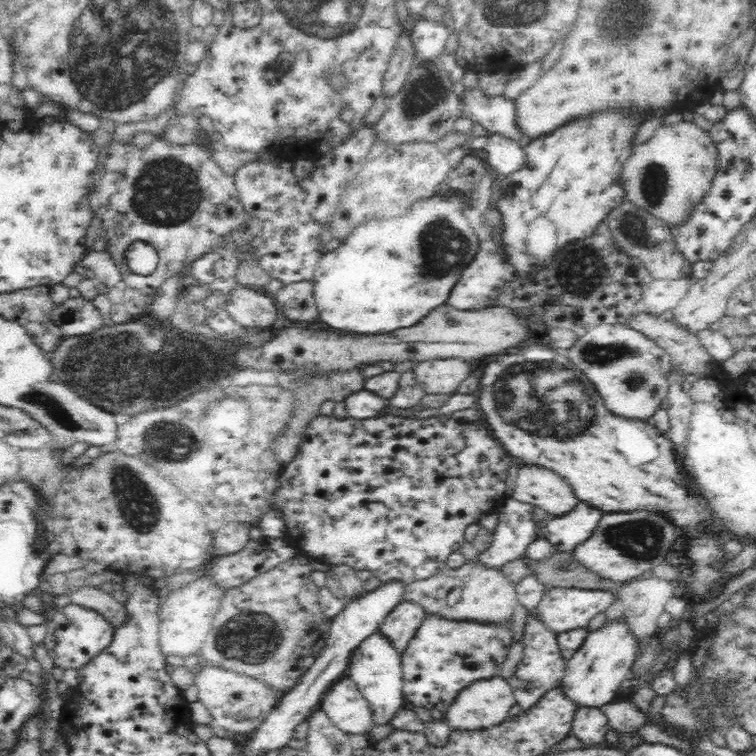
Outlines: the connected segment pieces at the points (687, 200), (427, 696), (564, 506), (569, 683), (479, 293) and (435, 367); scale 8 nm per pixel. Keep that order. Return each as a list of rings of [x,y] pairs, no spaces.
[[[674,116],[670,124],[664,124],[652,136],[640,144],[636,144],[633,153],[624,162],[622,183],[626,189],[627,200],[638,207],[652,213],[656,218],[666,216],[670,222],[682,222],[688,216],[689,208],[706,194],[711,180],[717,171],[717,150],[706,130],[694,121]]]
[[[428,614],[424,617],[422,624],[420,624],[418,630],[414,633],[414,636],[408,642],[408,646],[401,652],[401,669],[403,672],[404,682],[403,687],[401,688],[401,693],[403,698],[407,703],[407,706],[424,709],[428,714],[430,714],[431,720],[443,720],[446,716],[446,712],[450,710],[456,696],[461,690],[470,686],[472,682],[476,680],[484,680],[484,678],[492,678],[494,676],[501,676],[501,671],[504,666],[504,662],[508,659],[508,655],[512,650],[515,650],[514,639],[520,634],[520,619],[508,619],[502,623],[492,623],[492,622],[480,622],[475,620],[467,621],[457,621],[456,619],[449,619],[440,614]]]
[[[519,464],[513,470],[509,496],[533,505],[540,516],[547,513],[547,518],[570,515],[581,502],[558,474],[543,467]]]
[[[626,617],[600,619],[588,630],[583,645],[566,662],[565,675],[560,682],[562,691],[580,707],[601,707],[614,702],[629,688],[630,670],[642,643],[643,641],[631,632]]]
[[[480,238],[480,248],[476,251],[472,262],[464,270],[461,270],[460,278],[450,294],[448,304],[458,310],[484,310],[484,308],[495,306],[503,286],[509,279],[509,269],[506,260],[502,262],[496,242],[486,242],[486,238]]]
[[[450,357],[444,360],[426,360],[410,368],[425,394],[439,395],[457,392],[461,382],[474,368],[468,364],[470,363],[462,358]]]

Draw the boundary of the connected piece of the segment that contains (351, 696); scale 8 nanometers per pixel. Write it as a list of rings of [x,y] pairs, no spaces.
[[[349,677],[341,678],[327,690],[320,700],[319,708],[337,729],[346,732],[359,744],[376,735],[372,707]]]

